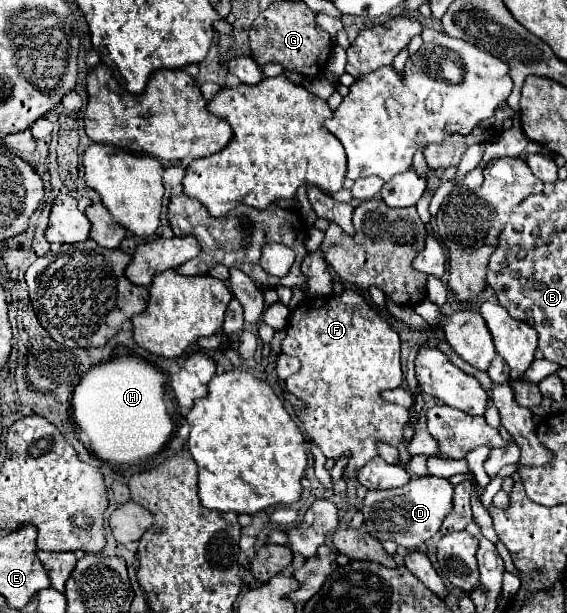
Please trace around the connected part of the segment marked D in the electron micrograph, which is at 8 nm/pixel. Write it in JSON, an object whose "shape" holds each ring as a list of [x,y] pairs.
{"shape":[[[418,477],[410,483],[396,487],[396,489],[376,489],[368,491],[364,497],[364,505],[360,509],[364,517],[364,529],[378,539],[394,541],[396,545],[402,545],[410,551],[418,549],[422,543],[426,543],[430,537],[434,537],[446,519],[446,515],[452,511],[452,485],[444,477]]]}

